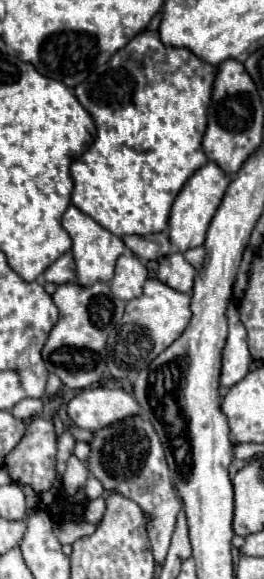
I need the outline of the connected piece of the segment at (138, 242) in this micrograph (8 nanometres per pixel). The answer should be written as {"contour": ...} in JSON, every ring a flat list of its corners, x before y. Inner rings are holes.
{"contour":[[150,234,150,236,124,236,124,244,144,260,158,260,172,252,168,234]]}

